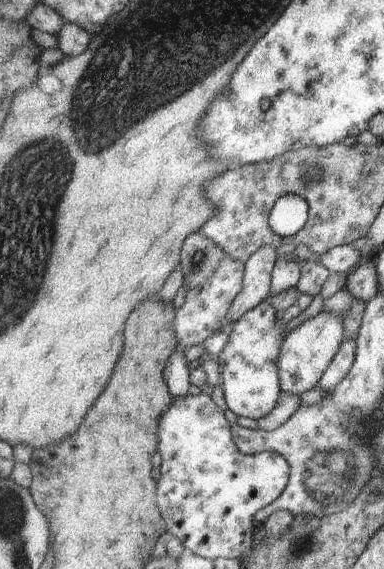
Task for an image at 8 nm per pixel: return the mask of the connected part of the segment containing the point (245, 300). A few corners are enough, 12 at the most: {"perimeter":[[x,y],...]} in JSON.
{"perimeter":[[263,246],[245,262],[245,286],[221,320],[234,326],[268,300],[278,252]]}

